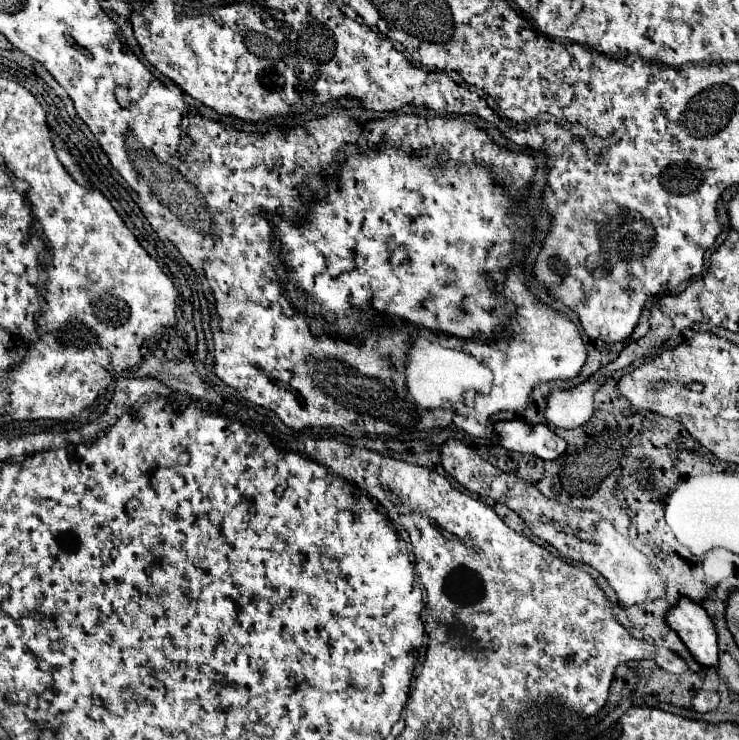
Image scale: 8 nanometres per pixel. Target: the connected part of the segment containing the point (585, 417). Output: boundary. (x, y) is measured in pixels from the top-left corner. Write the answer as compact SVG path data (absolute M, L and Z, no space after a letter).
M602 373L592 375L582 385L570 391L552 391L548 395L546 405L546 419L554 427L562 429L576 429L588 423L594 417L594 395L606 383Z

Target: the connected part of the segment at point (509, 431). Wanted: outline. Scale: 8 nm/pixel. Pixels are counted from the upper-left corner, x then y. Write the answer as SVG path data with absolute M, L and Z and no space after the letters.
M514 419L514 421L498 421L494 429L500 435L500 445L504 449L532 453L546 461L560 457L568 447L566 441L560 439L554 431L550 431L546 425L528 425L520 419Z

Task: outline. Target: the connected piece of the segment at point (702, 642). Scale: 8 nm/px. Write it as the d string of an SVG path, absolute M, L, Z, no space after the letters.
M680 599L666 615L666 621L700 665L718 667L718 635L708 613L698 603Z

